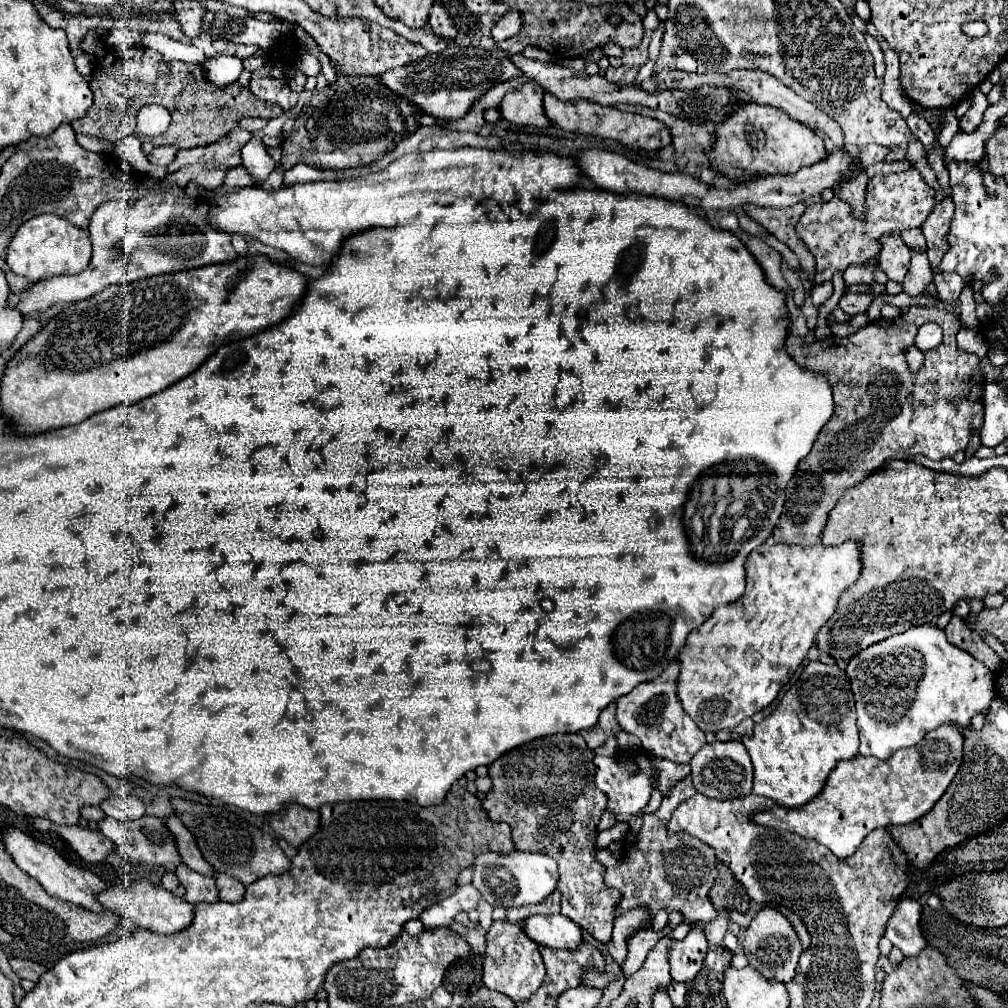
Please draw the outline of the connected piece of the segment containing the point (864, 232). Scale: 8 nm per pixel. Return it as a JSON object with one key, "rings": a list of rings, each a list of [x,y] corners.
{"rings":[[[909,169],[903,173],[891,173],[883,177],[873,177],[867,183],[867,201],[865,201],[865,219],[853,219],[851,207],[833,197],[827,203],[811,205],[801,215],[797,223],[797,233],[801,241],[809,247],[817,261],[815,283],[829,281],[835,271],[845,271],[853,263],[865,263],[879,255],[879,237],[891,231],[901,233],[911,227],[921,227],[927,219],[935,201],[935,191],[923,181],[917,169]]]}

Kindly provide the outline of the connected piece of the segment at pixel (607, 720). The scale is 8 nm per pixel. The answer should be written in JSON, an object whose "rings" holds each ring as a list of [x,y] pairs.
{"rings":[[[611,703],[611,705],[605,707],[605,711],[599,715],[599,723],[597,725],[605,731],[607,737],[617,735],[621,731],[621,727],[619,727],[619,723],[615,719],[615,703]]]}

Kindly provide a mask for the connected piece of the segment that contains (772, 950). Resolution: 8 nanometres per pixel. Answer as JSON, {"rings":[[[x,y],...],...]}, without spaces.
{"rings":[[[763,907],[757,911],[757,915],[753,917],[751,925],[745,931],[743,951],[753,969],[763,973],[767,979],[779,979],[779,981],[787,983],[795,977],[795,969],[799,963],[799,955],[803,953],[803,945],[795,933],[791,921],[783,913],[779,913],[777,909],[771,909],[771,907]]]}

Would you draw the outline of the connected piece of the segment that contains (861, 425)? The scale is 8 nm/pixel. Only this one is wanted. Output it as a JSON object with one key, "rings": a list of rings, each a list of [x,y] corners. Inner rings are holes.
{"rings":[[[915,305],[899,319],[895,319],[895,323],[879,319],[857,329],[849,337],[831,335],[825,339],[815,339],[813,343],[807,343],[809,347],[803,353],[793,355],[793,359],[801,367],[823,373],[829,379],[835,397],[835,413],[819,433],[811,453],[799,463],[797,475],[787,485],[785,509],[777,523],[777,529],[773,531],[775,543],[795,543],[803,547],[819,543],[821,531],[827,523],[827,515],[843,497],[843,493],[849,487],[859,485],[871,473],[883,469],[885,463],[891,459],[913,459],[913,455],[925,455],[939,461],[967,449],[971,433],[981,431],[983,425],[985,377],[979,369],[979,357],[973,353],[965,353],[957,347],[955,335],[959,333],[959,329],[959,319],[951,311]],[[929,321],[937,323],[943,329],[943,343],[925,353],[925,363],[919,371],[909,371],[905,349],[915,345],[915,335],[919,327]]]}

